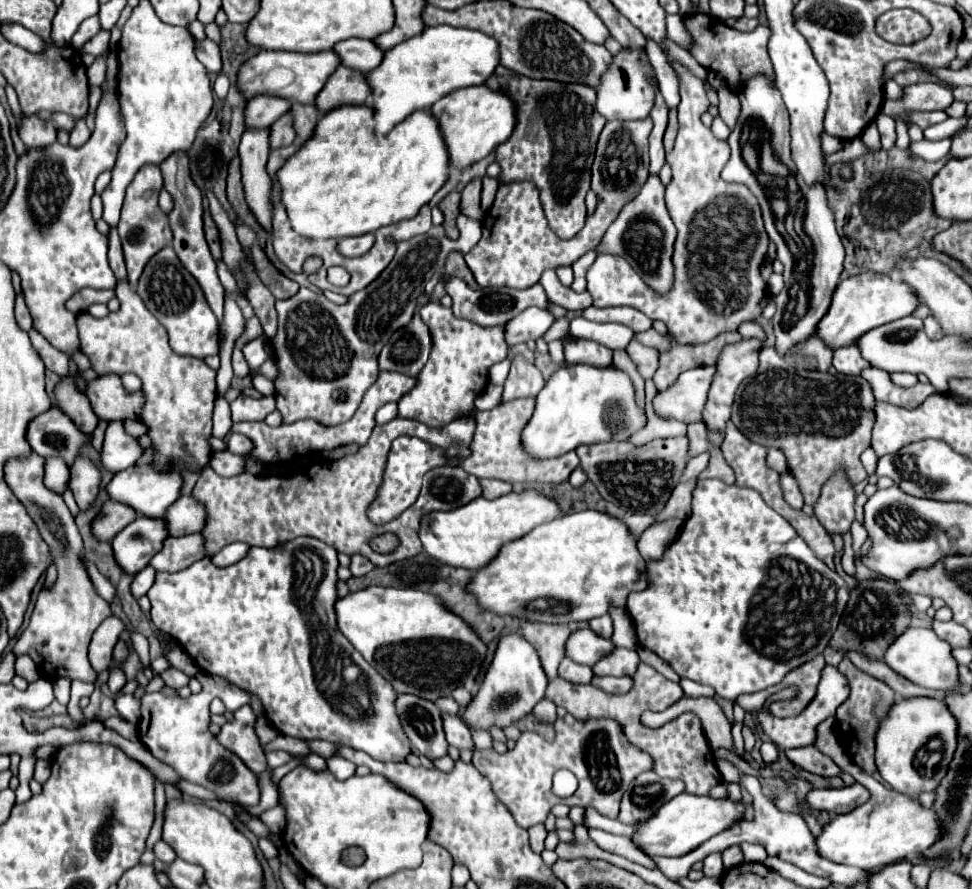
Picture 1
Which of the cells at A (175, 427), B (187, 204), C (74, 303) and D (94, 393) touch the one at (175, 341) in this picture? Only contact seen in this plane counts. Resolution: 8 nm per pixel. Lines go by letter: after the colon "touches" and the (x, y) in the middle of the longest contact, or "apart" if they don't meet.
A: touches (165, 329)
B: touches (196, 280)
C: apart
D: apart

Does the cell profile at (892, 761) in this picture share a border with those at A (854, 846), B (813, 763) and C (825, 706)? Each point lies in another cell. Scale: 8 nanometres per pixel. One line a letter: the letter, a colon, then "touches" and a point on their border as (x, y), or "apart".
A: touches (900, 792)
B: apart
C: apart

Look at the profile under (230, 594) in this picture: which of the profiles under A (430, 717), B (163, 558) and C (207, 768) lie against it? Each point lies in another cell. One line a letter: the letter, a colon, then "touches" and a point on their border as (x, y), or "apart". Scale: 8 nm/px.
A: touches (401, 724)
B: touches (183, 568)
C: touches (225, 679)

